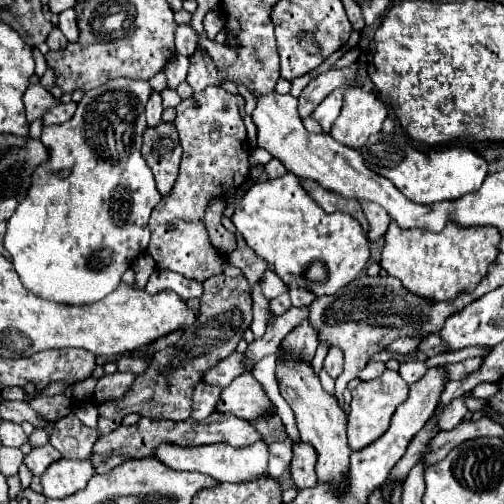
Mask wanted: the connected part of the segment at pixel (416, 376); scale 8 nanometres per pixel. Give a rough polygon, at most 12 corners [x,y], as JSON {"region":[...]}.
{"region":[[424,362],[402,364],[399,374],[411,385],[420,380],[428,367]]}

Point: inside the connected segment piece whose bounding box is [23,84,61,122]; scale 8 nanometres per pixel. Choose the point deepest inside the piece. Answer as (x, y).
(38, 101)

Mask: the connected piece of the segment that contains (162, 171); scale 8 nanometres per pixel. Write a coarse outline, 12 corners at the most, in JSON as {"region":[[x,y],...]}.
{"region":[[171,122],[149,126],[141,152],[167,196],[183,154]]}

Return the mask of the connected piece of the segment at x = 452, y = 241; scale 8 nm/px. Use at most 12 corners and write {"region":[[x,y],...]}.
{"region":[[393,220],[381,266],[429,302],[475,290],[495,228],[433,234]]}

